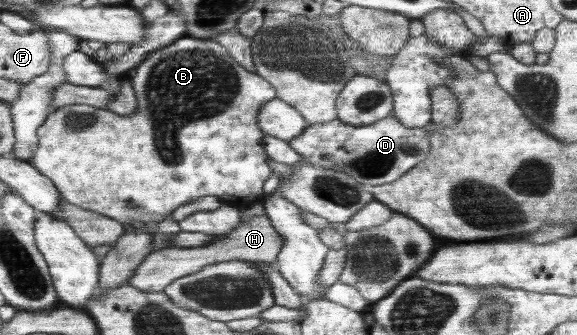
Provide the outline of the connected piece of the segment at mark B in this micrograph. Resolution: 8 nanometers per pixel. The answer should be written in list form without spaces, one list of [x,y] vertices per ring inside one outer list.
[[[184,34],[181,38],[173,41],[165,48],[157,50],[147,55],[137,66],[136,74],[131,79],[133,92],[137,98],[137,111],[129,116],[121,116],[107,110],[106,108],[97,108],[87,104],[67,104],[49,114],[43,121],[43,124],[37,128],[38,148],[31,156],[29,162],[43,176],[47,176],[54,188],[58,190],[61,198],[70,204],[84,208],[84,210],[107,216],[117,220],[121,224],[130,224],[131,221],[139,221],[149,225],[162,222],[165,218],[173,214],[176,208],[181,207],[188,201],[199,199],[205,196],[215,196],[219,200],[223,198],[250,198],[260,201],[262,199],[263,186],[265,180],[272,176],[272,168],[267,163],[269,155],[265,153],[263,129],[259,127],[259,110],[267,102],[275,98],[275,89],[259,74],[245,70],[235,59],[229,55],[227,49],[219,44],[215,38],[199,39]]]

